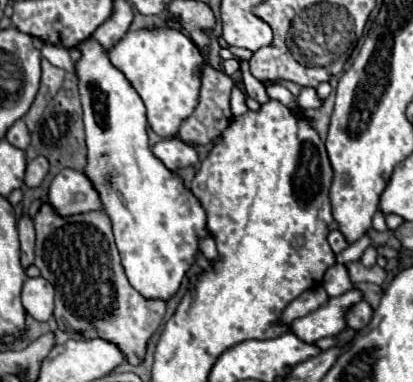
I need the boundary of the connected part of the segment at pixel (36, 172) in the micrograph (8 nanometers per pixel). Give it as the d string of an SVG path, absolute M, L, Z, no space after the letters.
M42 155L34 157L32 161L28 161L26 165L26 177L24 177L24 183L26 187L40 187L44 177L48 173L48 159L44 159Z

